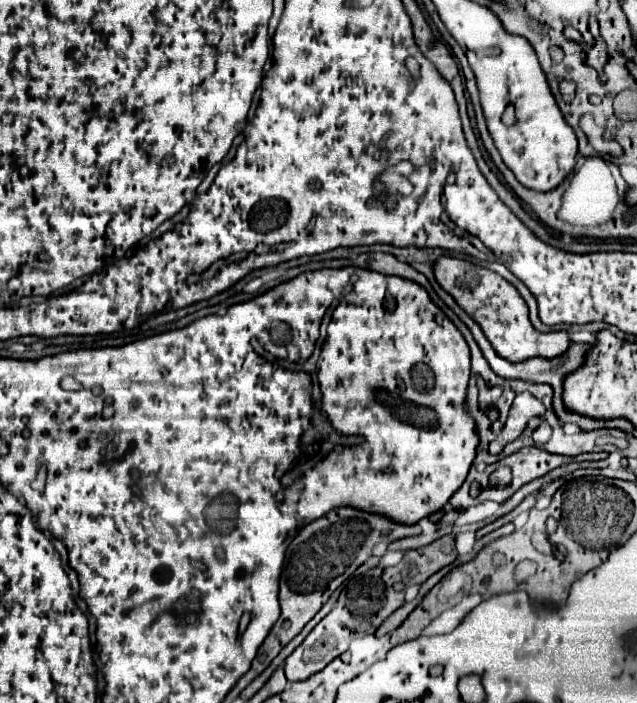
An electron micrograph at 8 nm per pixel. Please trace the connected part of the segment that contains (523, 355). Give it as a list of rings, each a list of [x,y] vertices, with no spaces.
[[[440,256],[432,268],[436,282],[458,302],[460,308],[464,308],[470,314],[472,320],[478,322],[484,336],[490,340],[490,344],[494,344],[494,350],[504,360],[522,362],[536,356],[554,358],[566,352],[566,348],[570,346],[568,332],[542,334],[534,330],[534,326],[528,320],[526,302],[522,300],[522,296],[518,296],[518,290],[496,272],[450,256]]]

